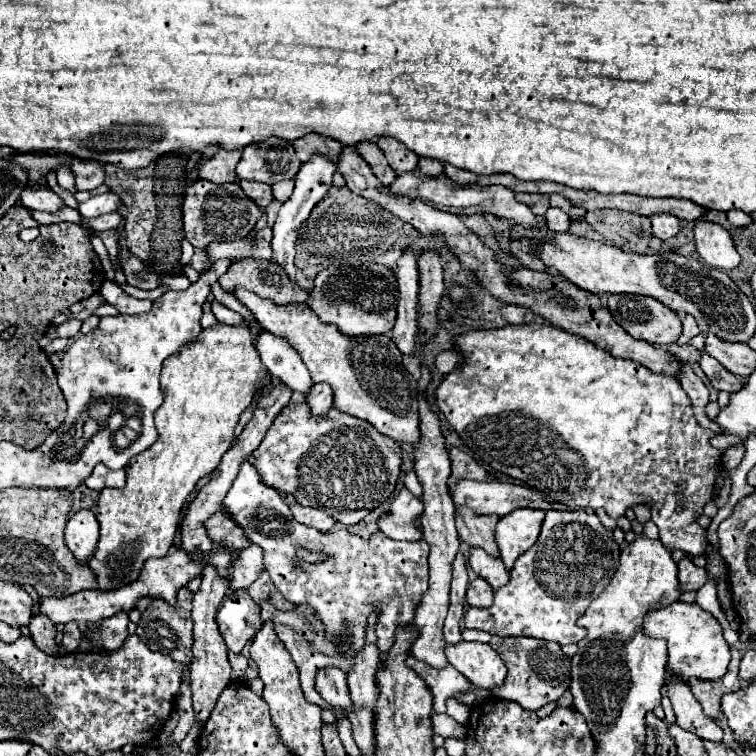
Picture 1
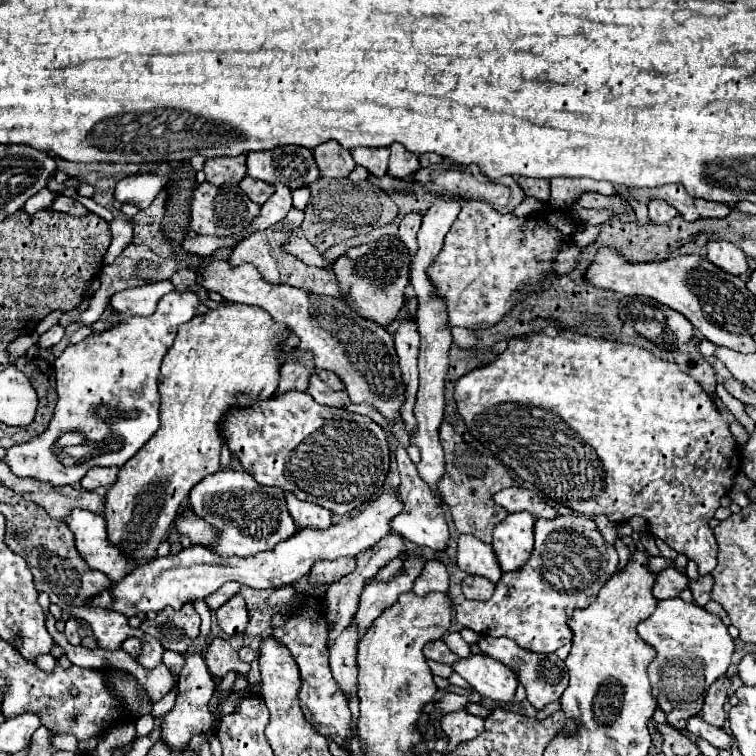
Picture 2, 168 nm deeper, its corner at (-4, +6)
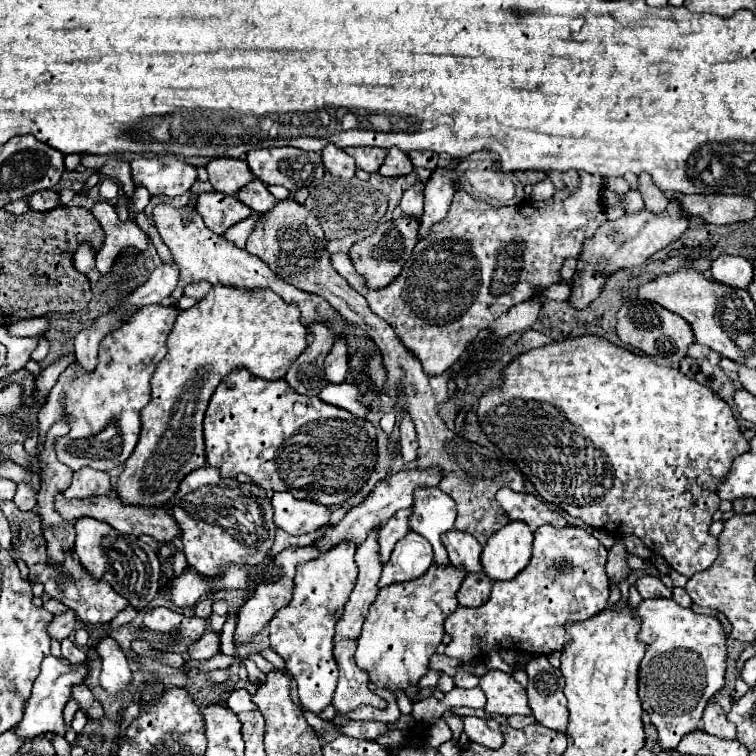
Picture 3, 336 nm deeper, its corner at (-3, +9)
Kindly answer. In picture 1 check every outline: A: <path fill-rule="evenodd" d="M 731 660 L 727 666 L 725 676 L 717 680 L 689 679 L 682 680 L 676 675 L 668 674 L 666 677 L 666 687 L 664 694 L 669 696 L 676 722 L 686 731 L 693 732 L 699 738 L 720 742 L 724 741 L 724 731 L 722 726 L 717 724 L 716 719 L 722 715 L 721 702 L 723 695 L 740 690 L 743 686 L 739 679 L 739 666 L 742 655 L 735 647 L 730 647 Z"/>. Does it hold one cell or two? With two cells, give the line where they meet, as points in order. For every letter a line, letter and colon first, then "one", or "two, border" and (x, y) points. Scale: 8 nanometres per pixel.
A: two, border (687, 681), (692, 695), (702, 707), (702, 710), (710, 718), (715, 719)

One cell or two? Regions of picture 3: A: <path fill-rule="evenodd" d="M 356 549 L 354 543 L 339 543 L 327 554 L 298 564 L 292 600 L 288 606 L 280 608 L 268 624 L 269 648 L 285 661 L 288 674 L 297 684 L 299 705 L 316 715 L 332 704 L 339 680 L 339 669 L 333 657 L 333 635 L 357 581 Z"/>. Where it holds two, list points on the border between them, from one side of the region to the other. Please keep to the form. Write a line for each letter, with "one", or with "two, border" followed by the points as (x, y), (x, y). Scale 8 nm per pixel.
A: one

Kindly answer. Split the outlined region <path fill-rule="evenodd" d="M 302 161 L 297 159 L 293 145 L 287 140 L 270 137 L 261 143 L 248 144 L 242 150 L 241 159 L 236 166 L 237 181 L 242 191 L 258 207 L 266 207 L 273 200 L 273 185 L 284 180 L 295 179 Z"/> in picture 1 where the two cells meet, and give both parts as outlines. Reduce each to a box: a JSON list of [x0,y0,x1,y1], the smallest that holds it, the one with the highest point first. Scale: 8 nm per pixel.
[[236,137,301,187],[237,179,274,207]]

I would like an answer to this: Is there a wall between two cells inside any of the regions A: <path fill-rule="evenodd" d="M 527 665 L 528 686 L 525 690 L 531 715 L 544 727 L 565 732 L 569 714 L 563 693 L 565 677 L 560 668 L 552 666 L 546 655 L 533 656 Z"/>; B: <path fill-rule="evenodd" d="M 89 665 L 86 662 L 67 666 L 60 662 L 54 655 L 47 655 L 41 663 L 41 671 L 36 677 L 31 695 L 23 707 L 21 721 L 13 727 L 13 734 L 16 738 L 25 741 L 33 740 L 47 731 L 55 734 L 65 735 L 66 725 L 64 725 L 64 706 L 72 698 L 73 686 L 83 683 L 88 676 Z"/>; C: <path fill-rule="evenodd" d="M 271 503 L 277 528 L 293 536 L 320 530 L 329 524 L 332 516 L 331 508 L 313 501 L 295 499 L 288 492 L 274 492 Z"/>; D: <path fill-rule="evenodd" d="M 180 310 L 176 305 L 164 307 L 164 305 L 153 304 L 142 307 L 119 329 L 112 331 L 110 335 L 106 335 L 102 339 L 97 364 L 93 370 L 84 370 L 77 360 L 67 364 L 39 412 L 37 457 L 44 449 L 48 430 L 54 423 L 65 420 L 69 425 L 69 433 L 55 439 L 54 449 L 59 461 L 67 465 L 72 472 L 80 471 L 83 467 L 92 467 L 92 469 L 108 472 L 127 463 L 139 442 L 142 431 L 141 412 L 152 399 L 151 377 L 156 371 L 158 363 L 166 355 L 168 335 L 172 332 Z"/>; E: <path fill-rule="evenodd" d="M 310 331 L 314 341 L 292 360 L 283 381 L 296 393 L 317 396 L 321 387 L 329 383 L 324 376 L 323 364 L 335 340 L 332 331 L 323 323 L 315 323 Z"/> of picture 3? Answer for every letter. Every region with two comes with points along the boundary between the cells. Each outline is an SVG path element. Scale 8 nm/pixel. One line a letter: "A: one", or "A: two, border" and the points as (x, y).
A: one
B: one
C: one
D: one
E: one

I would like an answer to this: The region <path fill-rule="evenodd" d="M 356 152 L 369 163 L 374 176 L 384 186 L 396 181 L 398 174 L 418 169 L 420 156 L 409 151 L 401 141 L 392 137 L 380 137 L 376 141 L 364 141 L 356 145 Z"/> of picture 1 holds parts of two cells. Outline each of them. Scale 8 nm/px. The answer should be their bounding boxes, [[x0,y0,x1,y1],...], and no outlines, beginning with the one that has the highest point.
[[376,136,420,175],[356,141,398,186]]

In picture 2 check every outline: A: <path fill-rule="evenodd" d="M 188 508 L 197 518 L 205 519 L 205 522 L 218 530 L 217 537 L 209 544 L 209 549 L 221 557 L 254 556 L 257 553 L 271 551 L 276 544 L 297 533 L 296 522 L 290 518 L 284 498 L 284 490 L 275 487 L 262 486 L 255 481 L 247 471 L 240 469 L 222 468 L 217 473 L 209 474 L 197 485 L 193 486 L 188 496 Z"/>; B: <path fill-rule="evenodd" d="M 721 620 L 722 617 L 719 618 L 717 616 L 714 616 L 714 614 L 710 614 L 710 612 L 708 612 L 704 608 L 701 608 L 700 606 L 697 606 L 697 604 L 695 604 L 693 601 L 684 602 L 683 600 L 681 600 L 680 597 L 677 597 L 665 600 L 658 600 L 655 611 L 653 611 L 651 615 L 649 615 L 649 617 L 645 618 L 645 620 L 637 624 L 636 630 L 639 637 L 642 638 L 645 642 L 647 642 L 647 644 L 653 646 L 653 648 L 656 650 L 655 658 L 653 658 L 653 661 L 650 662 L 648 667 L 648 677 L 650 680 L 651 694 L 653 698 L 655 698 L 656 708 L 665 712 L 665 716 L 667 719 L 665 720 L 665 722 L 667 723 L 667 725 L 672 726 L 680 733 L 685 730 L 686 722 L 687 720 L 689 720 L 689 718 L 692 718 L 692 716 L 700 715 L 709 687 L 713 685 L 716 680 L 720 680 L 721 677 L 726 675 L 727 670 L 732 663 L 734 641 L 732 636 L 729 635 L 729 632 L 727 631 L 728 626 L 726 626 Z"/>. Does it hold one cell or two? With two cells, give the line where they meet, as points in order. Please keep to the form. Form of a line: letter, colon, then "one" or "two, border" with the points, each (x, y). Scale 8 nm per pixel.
A: one
B: one

